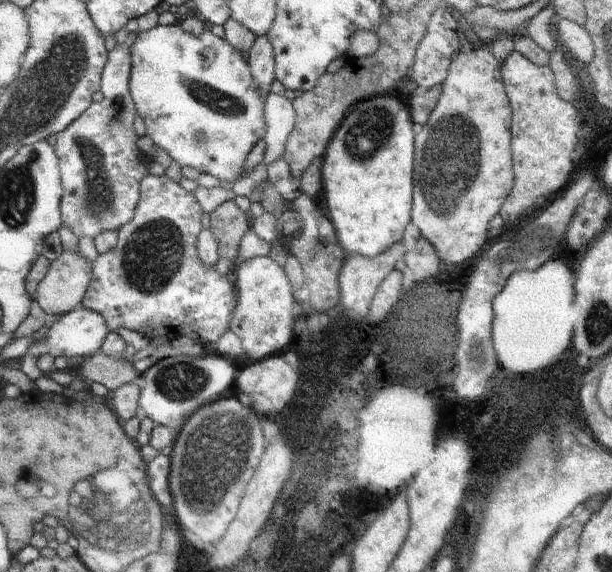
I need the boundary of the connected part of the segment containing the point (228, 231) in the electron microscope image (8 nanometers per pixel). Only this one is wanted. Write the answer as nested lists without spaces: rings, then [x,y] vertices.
[[[235,200],[225,202],[210,213],[211,229],[219,242],[221,257],[234,262],[238,255],[238,205]]]

